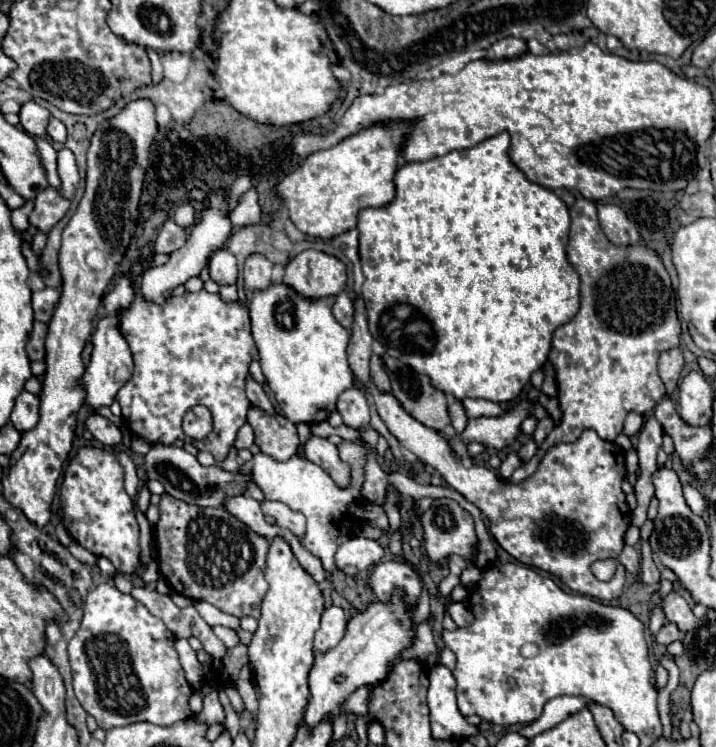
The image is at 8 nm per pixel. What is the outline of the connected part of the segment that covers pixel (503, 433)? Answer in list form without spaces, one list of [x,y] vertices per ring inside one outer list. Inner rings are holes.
[[[520,400],[510,410],[506,410],[502,416],[468,418],[468,426],[460,434],[460,438],[464,444],[480,442],[486,448],[500,450],[504,446],[510,446],[516,440],[516,436],[520,434],[520,424],[530,414],[532,414],[532,402]]]

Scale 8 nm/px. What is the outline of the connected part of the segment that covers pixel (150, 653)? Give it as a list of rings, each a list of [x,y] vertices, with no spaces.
[[[98,584],[88,592],[84,618],[76,636],[68,644],[68,654],[70,654],[76,698],[80,700],[82,708],[96,718],[102,730],[128,726],[134,722],[172,726],[174,722],[192,716],[192,710],[188,708],[188,698],[192,694],[192,688],[184,678],[184,670],[174,650],[174,640],[176,640],[174,634],[166,628],[166,624],[160,618],[152,616],[142,602],[138,602],[128,594],[122,594],[116,586]]]

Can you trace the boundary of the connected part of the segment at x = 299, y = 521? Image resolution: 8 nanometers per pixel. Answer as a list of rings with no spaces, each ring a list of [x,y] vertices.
[[[266,500],[266,502],[262,502],[262,512],[268,514],[268,516],[274,516],[276,524],[288,528],[294,536],[298,536],[298,538],[304,536],[304,526],[306,526],[304,516],[300,512],[288,508],[284,502]]]

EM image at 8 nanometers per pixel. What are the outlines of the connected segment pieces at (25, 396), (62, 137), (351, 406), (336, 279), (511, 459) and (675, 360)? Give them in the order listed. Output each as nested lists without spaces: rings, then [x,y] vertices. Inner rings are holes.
[[[24,390],[18,396],[16,406],[12,410],[12,416],[10,416],[10,422],[14,424],[14,428],[20,430],[20,432],[26,432],[26,430],[34,428],[36,422],[38,422],[38,406],[40,406],[38,396]]]
[[[50,118],[50,124],[48,124],[48,136],[54,140],[54,142],[66,142],[66,126],[56,120],[56,118]]]
[[[350,388],[340,394],[338,398],[338,412],[346,426],[350,428],[364,428],[370,422],[370,410],[366,396],[360,388]]]
[[[304,250],[288,262],[282,282],[308,300],[336,296],[346,286],[346,266],[324,252]]]
[[[512,452],[512,454],[508,454],[508,458],[502,462],[502,466],[500,466],[500,476],[502,478],[508,478],[516,468],[520,468],[522,466],[522,462],[520,462],[520,458],[518,458],[518,454],[516,452]]]
[[[672,348],[660,354],[660,362],[658,362],[658,374],[662,378],[662,382],[666,384],[666,392],[670,394],[680,380],[682,374],[682,366],[684,366],[684,358],[680,348]]]

